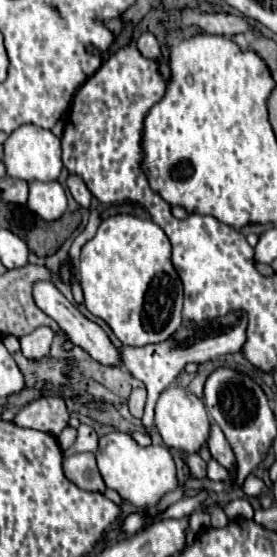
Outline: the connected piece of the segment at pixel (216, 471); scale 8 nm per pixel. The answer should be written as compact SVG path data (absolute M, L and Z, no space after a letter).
M212 459L208 463L208 479L212 479L212 481L224 481L224 479L228 479L228 471L222 469L222 465L218 461Z

